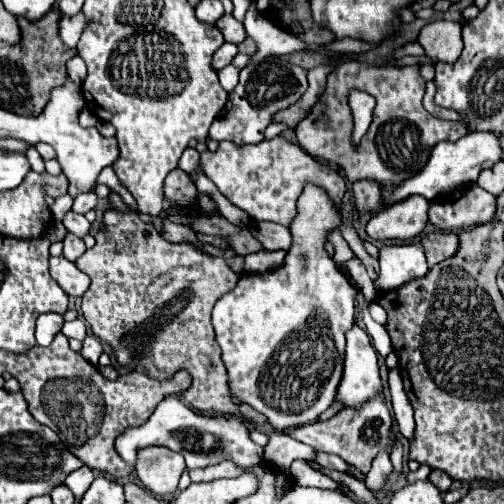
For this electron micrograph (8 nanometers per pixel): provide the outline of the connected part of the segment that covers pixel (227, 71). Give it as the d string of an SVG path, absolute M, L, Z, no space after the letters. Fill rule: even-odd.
M226 66L226 68L222 68L220 72L218 72L218 76L220 76L220 84L222 84L222 88L226 90L226 92L230 92L236 84L238 84L238 68L236 66Z

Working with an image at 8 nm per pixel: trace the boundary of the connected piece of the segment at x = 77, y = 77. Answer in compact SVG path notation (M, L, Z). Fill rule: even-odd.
M74 56L70 62L68 62L68 78L74 82L74 84L82 84L84 78L86 78L86 64L82 62L80 56Z

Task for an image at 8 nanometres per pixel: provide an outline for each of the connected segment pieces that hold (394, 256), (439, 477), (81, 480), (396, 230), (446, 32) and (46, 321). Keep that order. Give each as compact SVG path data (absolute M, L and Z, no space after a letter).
M422 244L384 246L380 248L380 276L374 282L376 290L390 292L402 284L426 276L426 256Z
M432 470L430 476L428 476L428 480L430 480L440 492L446 492L446 490L450 488L450 484L452 484L452 478L450 478L446 472L442 472L442 470Z
M82 466L82 468L74 470L74 472L70 472L70 474L66 476L64 484L66 484L66 486L74 492L74 496L80 500L80 496L88 490L88 486L92 484L92 480L94 480L94 472L92 472L88 466Z
M412 196L386 212L376 212L366 226L370 238L376 240L410 240L418 236L428 222L428 200Z
M448 20L428 22L418 34L418 44L432 62L454 62L462 54L460 28L458 22Z
M48 312L48 314L38 316L38 322L36 322L36 342L40 346L48 346L54 340L54 336L60 332L62 324L64 324L64 318L60 314L50 314Z

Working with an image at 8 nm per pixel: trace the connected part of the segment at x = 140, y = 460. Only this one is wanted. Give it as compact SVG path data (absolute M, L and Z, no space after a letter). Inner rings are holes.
M148 446L138 450L136 474L156 496L174 494L184 470L186 464L178 452L172 452L164 446Z

